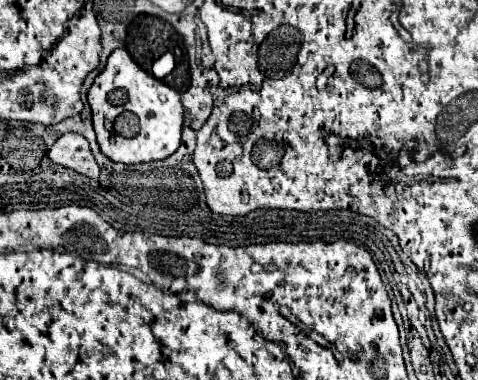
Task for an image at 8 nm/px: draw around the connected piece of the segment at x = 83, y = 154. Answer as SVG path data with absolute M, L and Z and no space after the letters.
M64 133L48 151L50 159L58 165L74 169L90 179L98 179L100 169L88 147L88 141L78 133Z

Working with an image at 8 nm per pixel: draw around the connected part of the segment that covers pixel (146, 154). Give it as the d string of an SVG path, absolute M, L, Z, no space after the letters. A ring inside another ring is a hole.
M142 69L142 79L138 83L128 83L130 101L126 101L122 105L114 105L110 101L110 95L114 91L122 91L116 87L116 71L100 73L88 91L88 103L92 109L94 131L96 131L98 145L102 147L102 153L116 163L144 163L144 161L158 161L158 159L170 157L180 147L180 131L182 131L182 121L184 121L180 93L174 91L172 87L164 85L154 75L146 73L144 69ZM122 111L130 111L130 113L138 115L138 119L140 119L140 133L132 139L124 139L122 135L118 135L114 131L114 119Z

